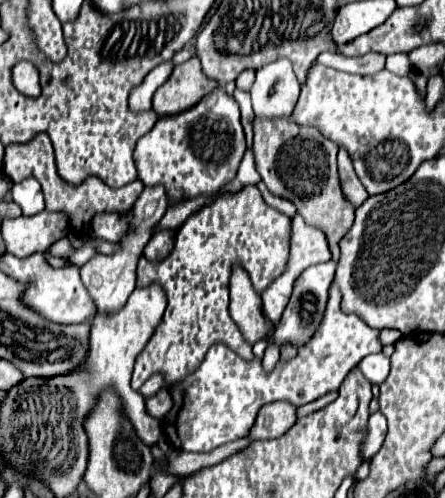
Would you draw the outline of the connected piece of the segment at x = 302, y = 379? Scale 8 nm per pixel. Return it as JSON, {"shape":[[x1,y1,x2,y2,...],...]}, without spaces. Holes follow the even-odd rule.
{"shape":[[333,284,329,292,329,304,325,310,323,326,315,332,315,338,307,342,307,346,298,348,287,344,280,349,280,359,273,372,265,374,261,368,261,360,253,358,245,362,233,350,223,344,215,344,209,348,203,364,187,376,183,382,175,386,175,394,171,390,173,408,163,420,163,432,171,446,177,446,185,452,211,452,221,444,233,442,237,438,245,438,249,428,255,422,259,408,273,400,287,400,293,406,303,406,319,396,337,390,349,370,367,354,381,352,379,330,371,328,355,314,341,312,341,294],[295,357,295,358,294,358],[173,428,177,430,177,438,173,440]]}

